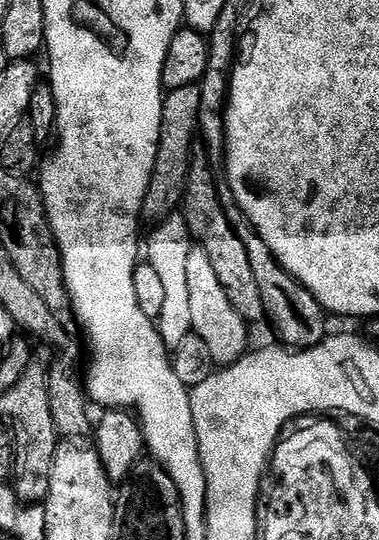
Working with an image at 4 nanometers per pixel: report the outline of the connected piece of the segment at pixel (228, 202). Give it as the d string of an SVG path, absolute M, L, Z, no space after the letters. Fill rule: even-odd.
M221 189L220 203L222 212L226 212L226 220L230 220L230 228L234 228L246 252L246 260L250 260L250 269L254 272L254 280L258 280L258 292L262 296L264 318L272 325L273 332L280 337L277 338L279 345L289 350L308 350L312 346L317 346L329 333L330 318L322 308L322 304L318 304L318 300L310 296L308 289L297 278L290 276L290 272L286 272L282 264L278 264L274 252L270 252L266 240L258 236L254 224L250 224L246 212L242 212L231 190Z

